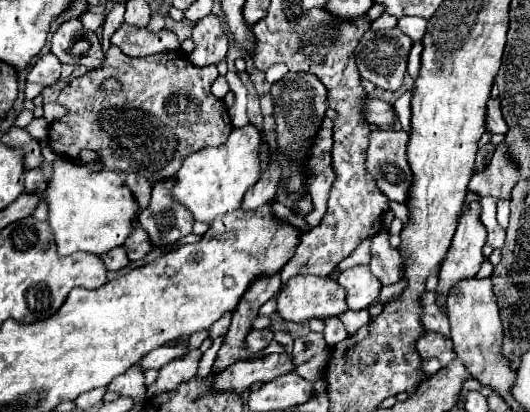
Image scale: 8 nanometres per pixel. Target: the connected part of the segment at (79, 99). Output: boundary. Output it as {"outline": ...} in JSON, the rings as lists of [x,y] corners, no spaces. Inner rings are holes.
{"outline":[[[112,45],[106,51],[106,61],[102,63],[102,67],[88,71],[78,79],[72,79],[62,89],[58,103],[68,109],[68,115],[50,125],[50,145],[54,153],[72,161],[78,159],[78,153],[82,149],[90,149],[100,157],[106,169],[120,173],[142,173],[152,183],[174,177],[186,155],[192,155],[202,147],[218,147],[226,143],[232,131],[232,123],[222,99],[216,99],[210,91],[210,85],[216,77],[216,65],[196,67],[182,51],[166,51],[132,59]],[[110,77],[120,81],[118,91],[100,89],[102,81]]]}

